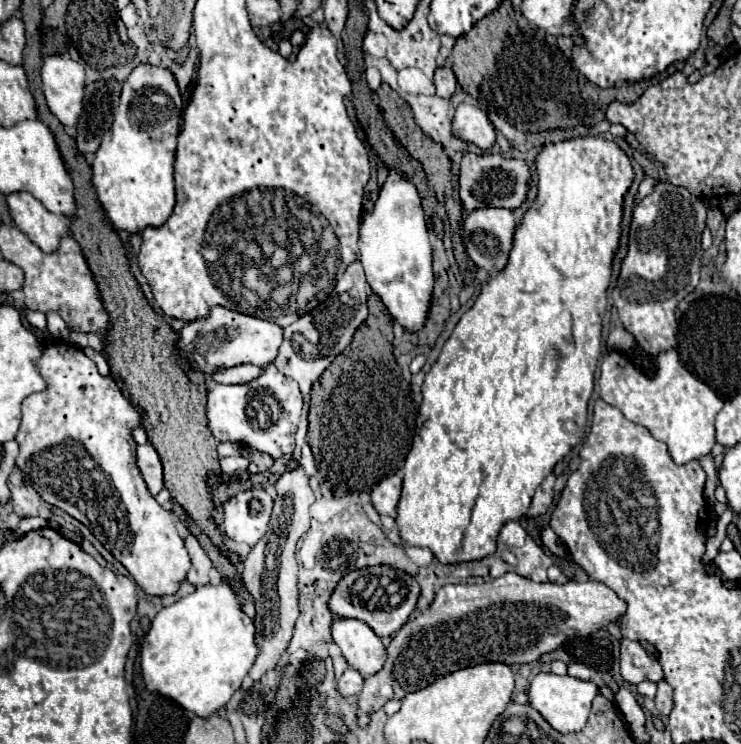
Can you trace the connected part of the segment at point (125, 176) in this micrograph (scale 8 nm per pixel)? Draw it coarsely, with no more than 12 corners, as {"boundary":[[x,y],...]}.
{"boundary":[[140,63],[92,161],[128,235],[174,209],[182,95]]}

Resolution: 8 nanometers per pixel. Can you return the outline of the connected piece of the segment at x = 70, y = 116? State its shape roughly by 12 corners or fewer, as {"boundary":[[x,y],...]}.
{"boundary":[[60,55],[42,63],[44,97],[68,129],[84,109],[84,67]]}

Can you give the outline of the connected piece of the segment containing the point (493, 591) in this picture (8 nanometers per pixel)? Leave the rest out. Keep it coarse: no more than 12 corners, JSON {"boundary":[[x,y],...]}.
{"boundary":[[604,583],[444,585],[358,723],[458,669],[538,661],[624,615]]}

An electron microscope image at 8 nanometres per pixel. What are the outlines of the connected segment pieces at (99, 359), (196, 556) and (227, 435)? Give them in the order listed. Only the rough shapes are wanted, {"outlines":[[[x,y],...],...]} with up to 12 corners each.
{"outlines":[[[90,347],[83,352],[96,364],[100,374],[110,374],[107,359]],[[194,535],[186,539],[192,567],[186,581],[208,585],[212,561]],[[268,365],[210,385],[208,429],[272,459],[290,455],[304,399]]]}

